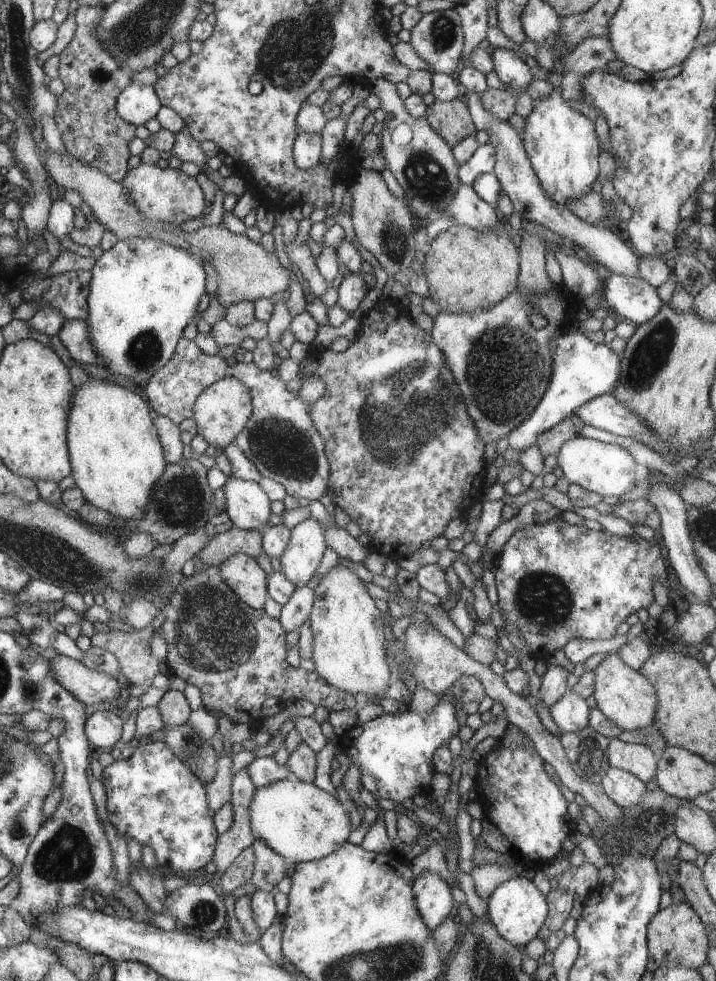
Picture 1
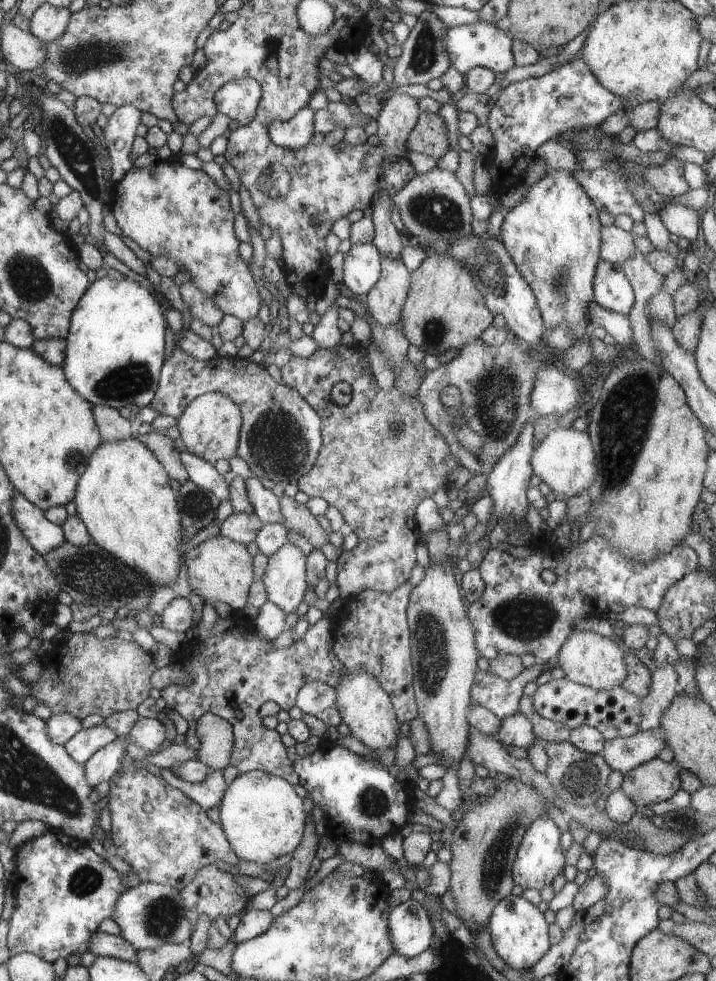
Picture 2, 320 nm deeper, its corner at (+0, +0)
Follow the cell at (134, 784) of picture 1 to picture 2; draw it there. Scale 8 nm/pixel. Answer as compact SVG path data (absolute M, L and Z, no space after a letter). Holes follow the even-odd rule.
M118 739L117 744L119 746L115 743L103 746L90 760L83 764L88 784L92 788L96 788L100 782L109 781L112 775L116 774L120 761L127 756L123 740Z

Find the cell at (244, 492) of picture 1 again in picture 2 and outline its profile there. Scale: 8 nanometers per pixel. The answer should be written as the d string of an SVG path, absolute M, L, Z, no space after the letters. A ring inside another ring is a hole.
M180 451L179 459L190 481L204 490L213 492L219 498L220 503L222 500L229 500L229 487L226 486L223 474L216 470L214 464L188 451Z

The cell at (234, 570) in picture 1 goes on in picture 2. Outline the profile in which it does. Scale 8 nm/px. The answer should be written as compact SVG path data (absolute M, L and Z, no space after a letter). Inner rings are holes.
M220 534L187 550L183 554L183 559L188 566L188 580L192 592L208 603L230 604L234 612L239 612L244 608L247 603L249 586L252 586L255 581L253 557L246 548L247 545L234 542L231 538Z

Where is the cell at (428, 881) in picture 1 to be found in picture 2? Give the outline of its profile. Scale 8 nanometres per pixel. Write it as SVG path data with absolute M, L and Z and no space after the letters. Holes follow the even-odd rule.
M408 900L392 908L388 926L396 954L411 959L431 948L434 928L429 914L419 903Z

